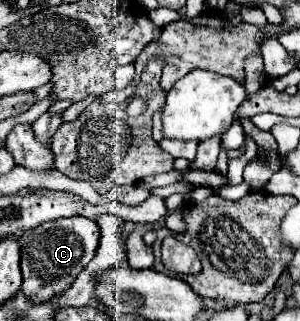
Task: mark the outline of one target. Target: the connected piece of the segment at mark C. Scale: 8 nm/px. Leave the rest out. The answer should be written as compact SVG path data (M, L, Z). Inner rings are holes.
M72 216L58 218L28 230L22 238L22 292L34 302L46 302L54 294L60 294L74 282L76 274L96 256L100 240L100 228L94 220ZM46 284L46 286L44 286Z

